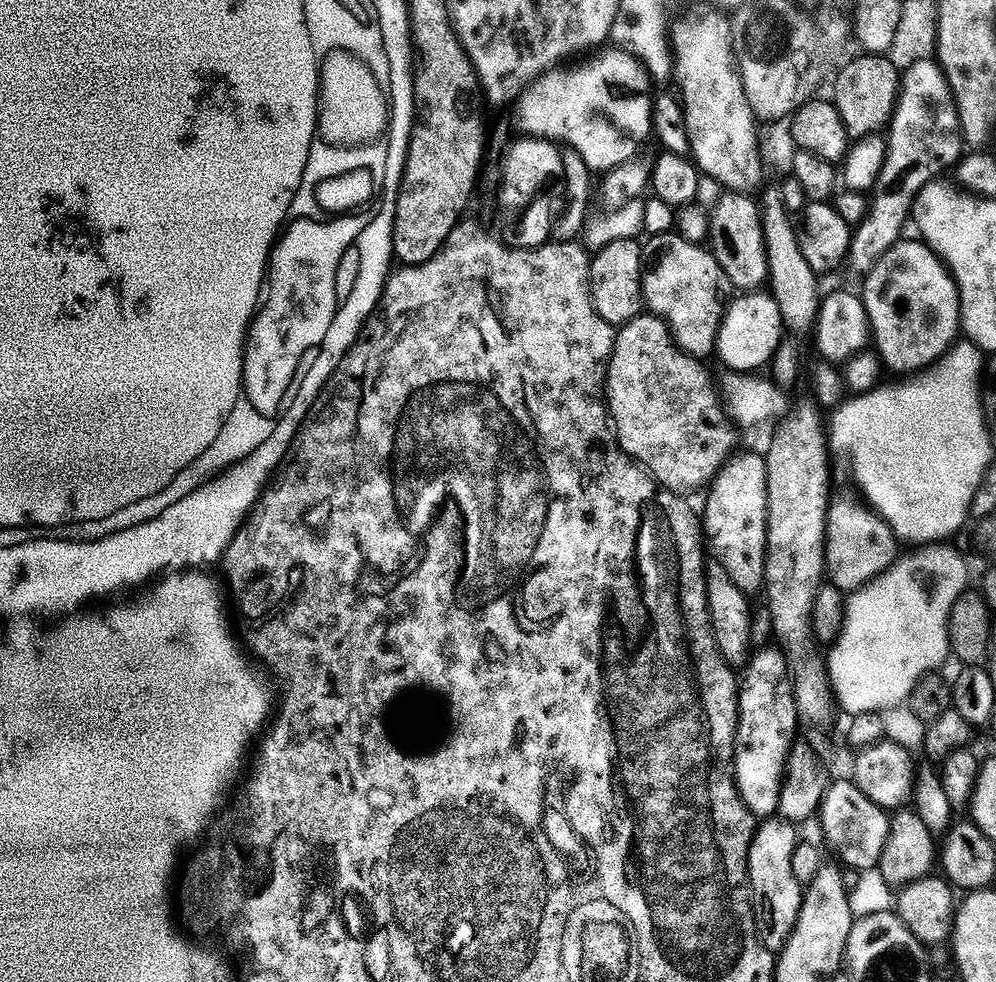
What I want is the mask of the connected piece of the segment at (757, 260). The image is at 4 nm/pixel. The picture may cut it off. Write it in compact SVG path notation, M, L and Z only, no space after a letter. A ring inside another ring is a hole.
M733 190L725 191L708 218L710 250L718 264L722 266L725 279L729 283L736 282L740 286L746 286L745 288L757 287L761 285L758 283L762 281L765 283L768 278L768 258L764 246L761 209L759 203L756 200L754 202L751 198L752 196L747 193Z

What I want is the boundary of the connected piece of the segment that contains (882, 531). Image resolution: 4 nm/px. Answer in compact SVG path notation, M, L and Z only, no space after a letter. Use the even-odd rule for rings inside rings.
M850 504L840 521L833 521L826 536L824 559L827 579L845 594L866 588L898 560L898 537L892 527L871 507Z

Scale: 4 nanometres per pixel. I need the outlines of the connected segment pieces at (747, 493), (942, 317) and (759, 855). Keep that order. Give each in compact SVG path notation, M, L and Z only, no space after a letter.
M737 451L721 463L720 471L716 473L715 480L711 481L710 489L712 488L712 493L708 496L708 520L706 516L706 530L707 533L709 530L715 544L720 548L718 552L723 563L728 567L730 578L745 594L750 594L752 590L756 589L757 586L760 586L764 581L764 560L768 557L768 461L761 453L759 456L756 452L739 452L740 451Z
M915 240L896 243L880 256L864 281L866 282L862 299L868 312L870 336L874 344L876 340L875 351L887 371L889 368L892 372L919 374L932 367L953 344L957 343L962 332L960 292L944 261L927 244Z
M764 818L759 821L748 855L748 873L752 883L752 909L760 940L774 954L787 945L802 910L805 889L794 876L792 859L798 845L797 825L788 818Z

